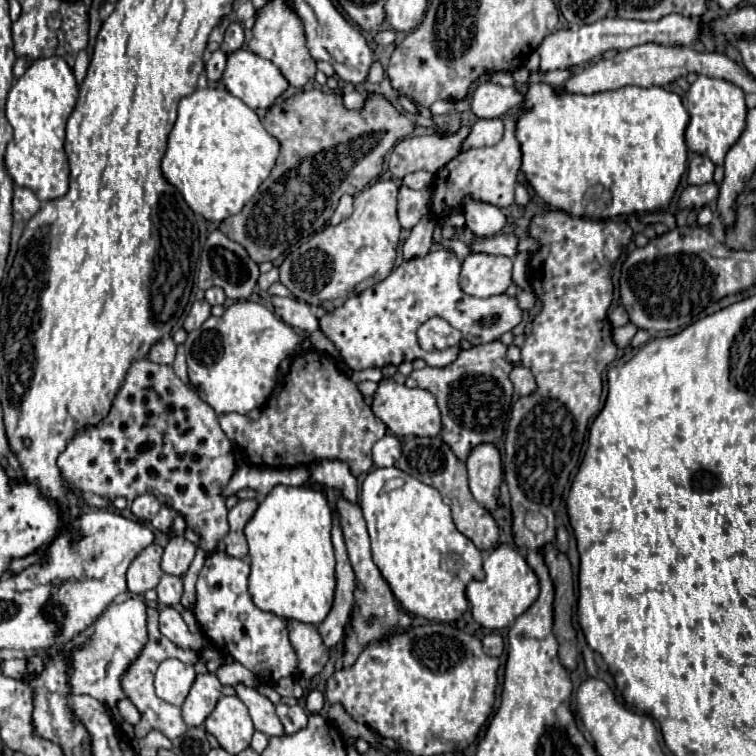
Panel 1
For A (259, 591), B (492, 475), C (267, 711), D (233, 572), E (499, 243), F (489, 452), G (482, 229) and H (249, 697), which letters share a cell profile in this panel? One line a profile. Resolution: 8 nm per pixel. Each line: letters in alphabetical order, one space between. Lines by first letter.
A
B F
C H
D
E
G

